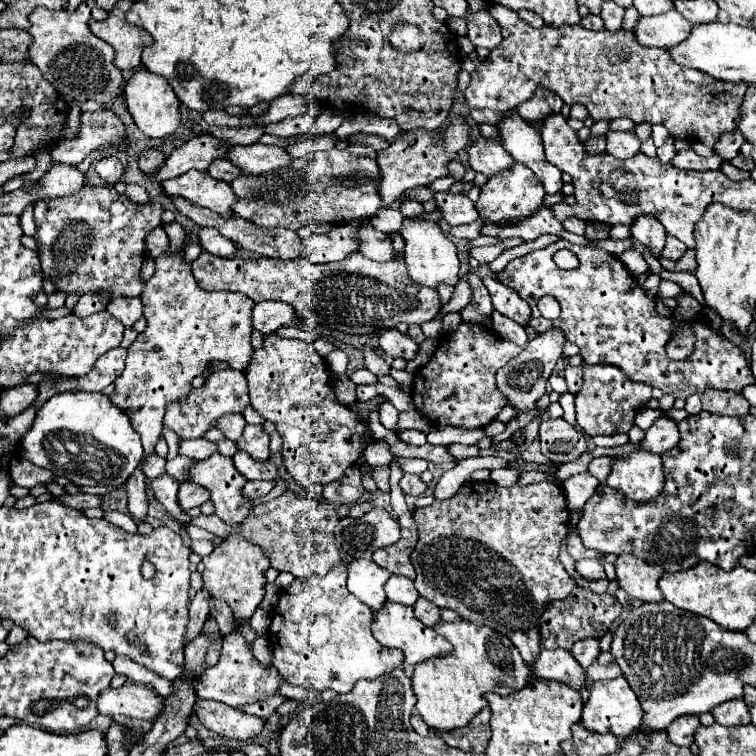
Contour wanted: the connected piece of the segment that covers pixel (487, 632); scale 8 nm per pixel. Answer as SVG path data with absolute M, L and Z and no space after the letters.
M439 621L433 629L453 645L453 653L417 665L411 679L417 697L415 709L429 729L449 733L467 725L487 705L485 693L507 697L529 683L529 667L505 635L497 635L497 631L469 621Z

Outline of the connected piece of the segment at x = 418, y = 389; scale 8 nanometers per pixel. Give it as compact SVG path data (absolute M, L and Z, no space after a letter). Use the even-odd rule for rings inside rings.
M461 323L453 333L447 337L441 337L439 349L431 357L431 361L417 373L415 377L415 389L413 389L413 403L419 413L423 413L433 425L437 427L463 427L463 429L477 429L489 425L501 409L507 405L507 397L497 389L495 373L509 363L509 359L517 357L521 349L515 343L497 343L497 333L483 327L483 325L471 325Z

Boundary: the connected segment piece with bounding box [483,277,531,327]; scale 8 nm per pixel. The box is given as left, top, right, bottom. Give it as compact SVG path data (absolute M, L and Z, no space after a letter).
M485 277L483 279L483 285L489 289L491 293L491 301L493 301L493 307L513 319L521 327L529 327L529 319L531 319L531 307L527 301L523 301L517 291L505 287L501 281L497 281L495 277Z

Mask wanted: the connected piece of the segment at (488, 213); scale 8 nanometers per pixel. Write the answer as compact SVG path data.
M517 163L513 171L507 171L505 175L497 175L497 179L489 179L481 187L481 195L475 207L487 223L499 223L505 219L513 219L513 223L517 223L525 215L531 215L533 211L537 211L539 205L543 203L543 197L545 197L545 189L541 187L541 181L533 175L533 171Z

